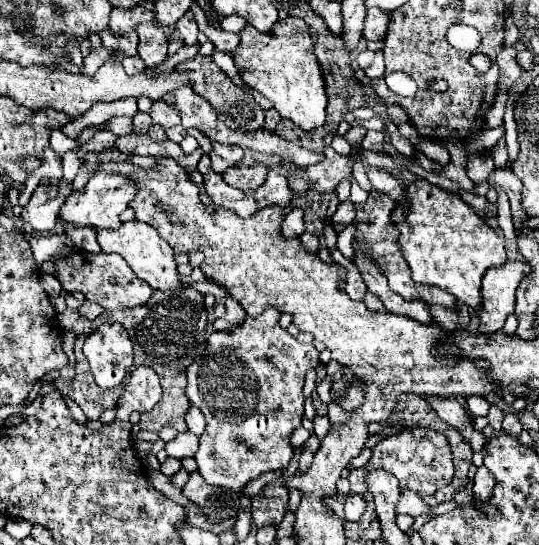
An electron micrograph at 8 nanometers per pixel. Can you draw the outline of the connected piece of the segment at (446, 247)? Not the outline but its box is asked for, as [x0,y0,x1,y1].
[392,180,506,310]

